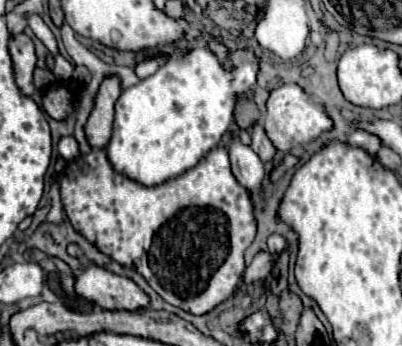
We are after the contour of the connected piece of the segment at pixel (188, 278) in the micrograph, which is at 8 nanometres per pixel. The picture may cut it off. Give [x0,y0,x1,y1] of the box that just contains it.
[60,75,256,315]

